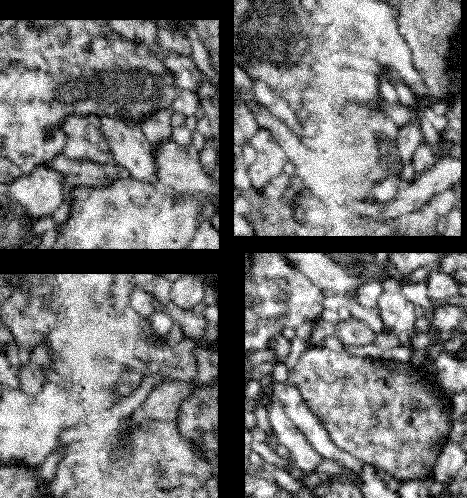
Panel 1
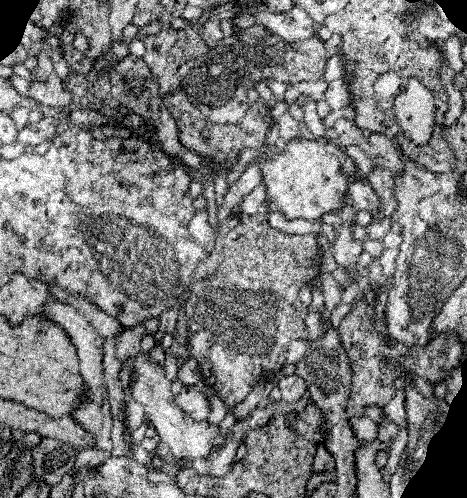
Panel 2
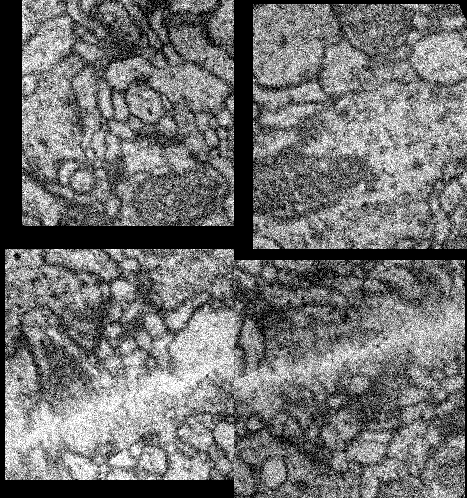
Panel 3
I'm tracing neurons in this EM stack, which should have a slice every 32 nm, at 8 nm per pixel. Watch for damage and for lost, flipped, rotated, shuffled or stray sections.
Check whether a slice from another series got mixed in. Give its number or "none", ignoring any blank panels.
none

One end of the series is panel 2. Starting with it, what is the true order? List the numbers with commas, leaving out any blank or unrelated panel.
2, 3, 1

